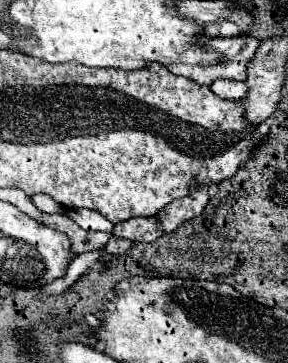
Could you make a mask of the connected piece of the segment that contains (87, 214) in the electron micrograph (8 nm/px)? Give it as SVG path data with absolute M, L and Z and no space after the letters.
M68 209L67 215L87 231L111 232L114 224L96 211L89 209Z

